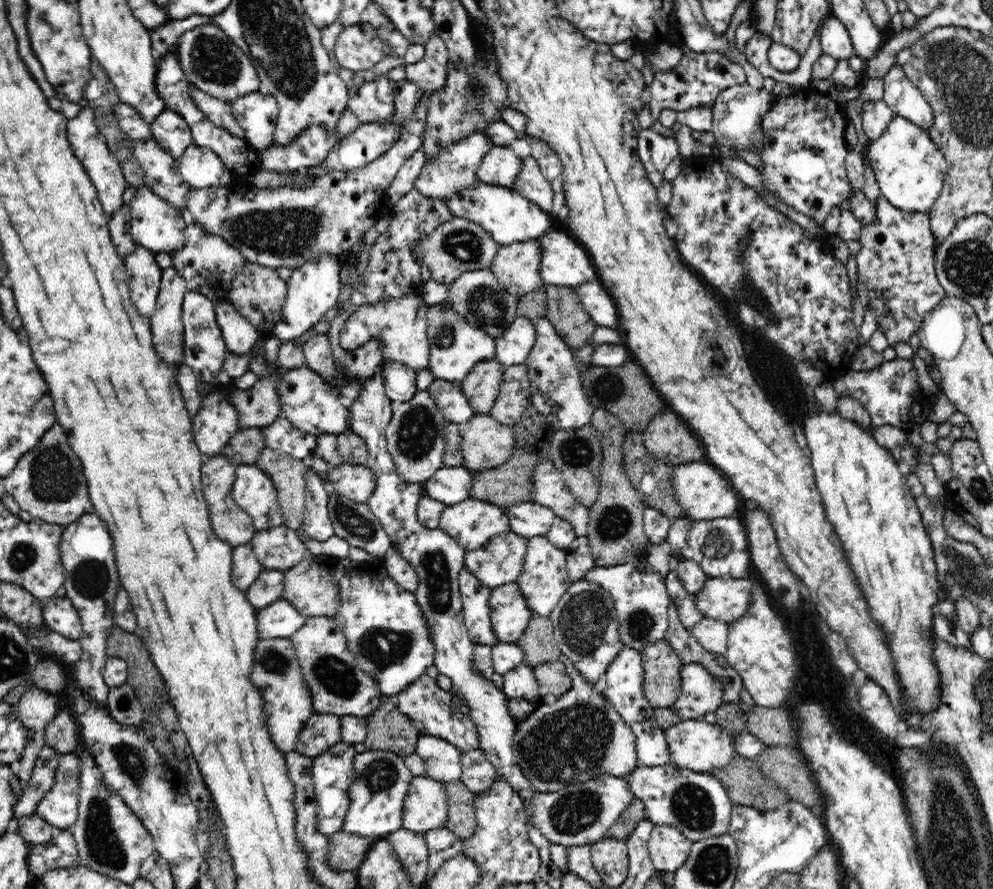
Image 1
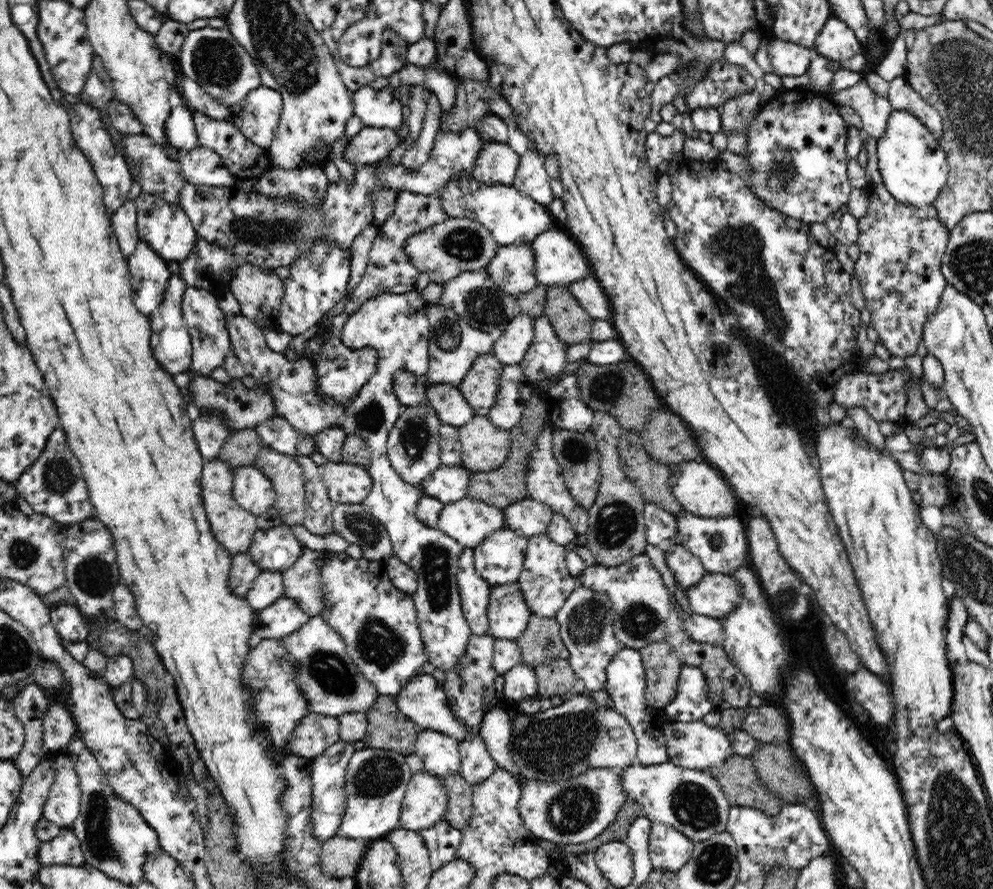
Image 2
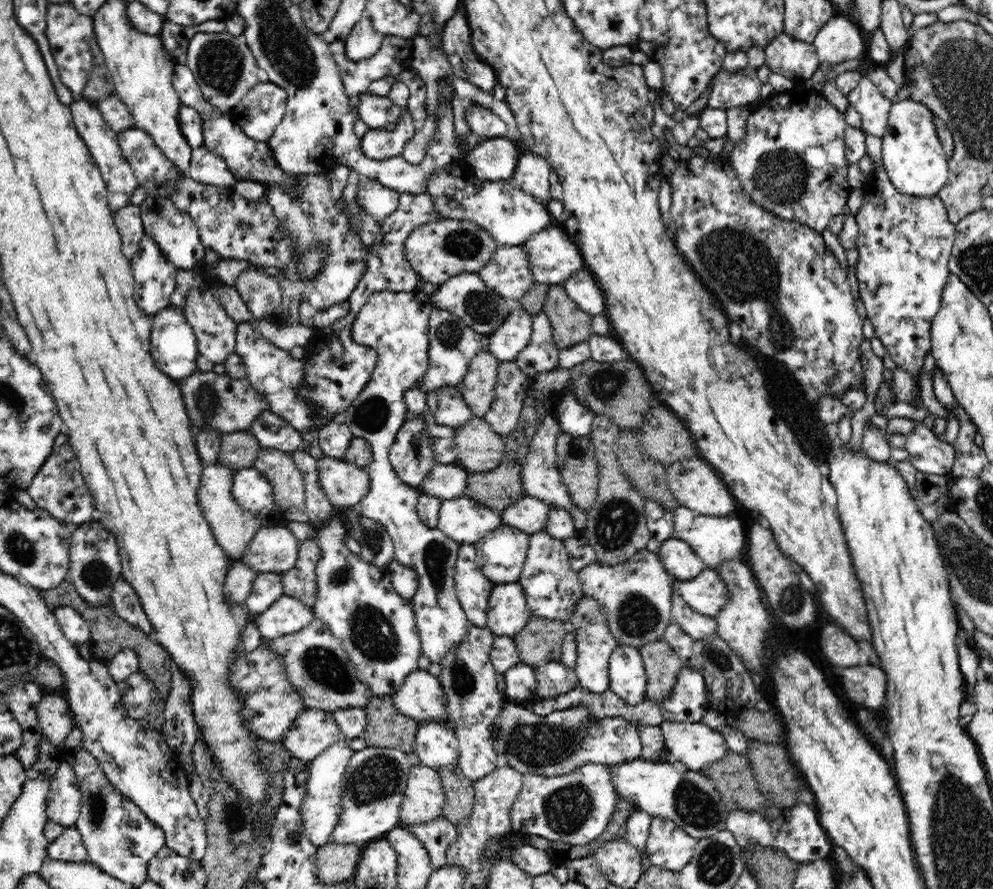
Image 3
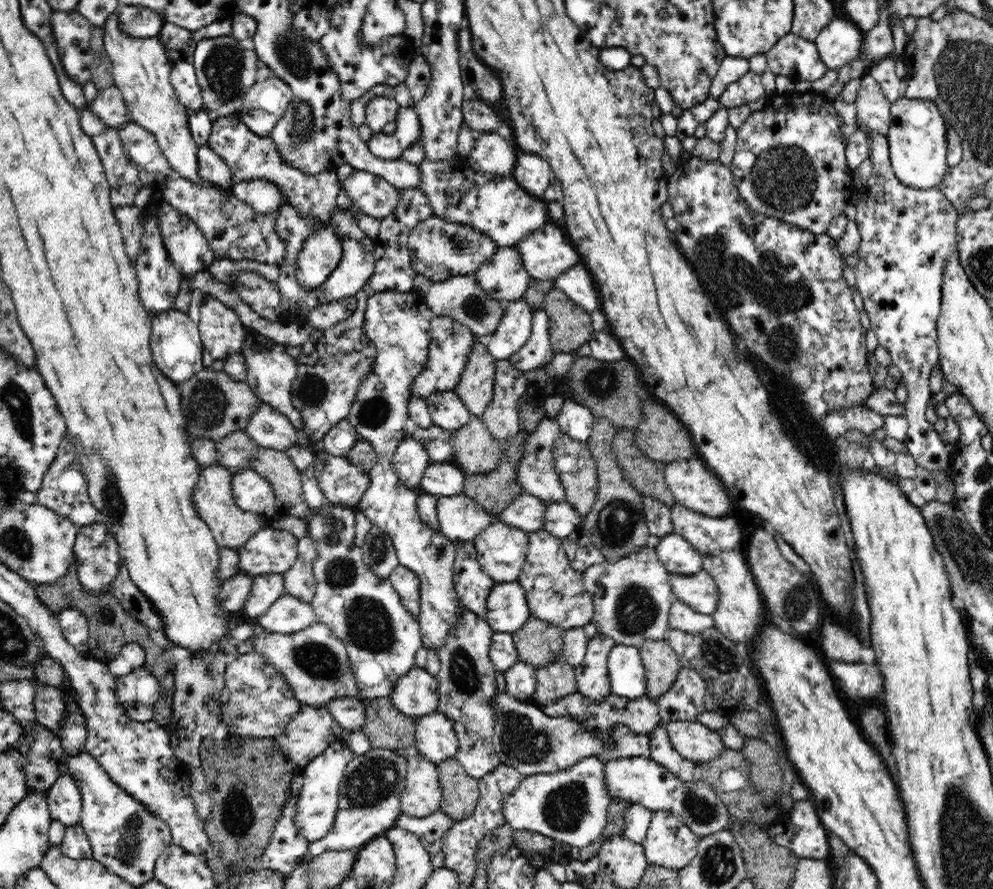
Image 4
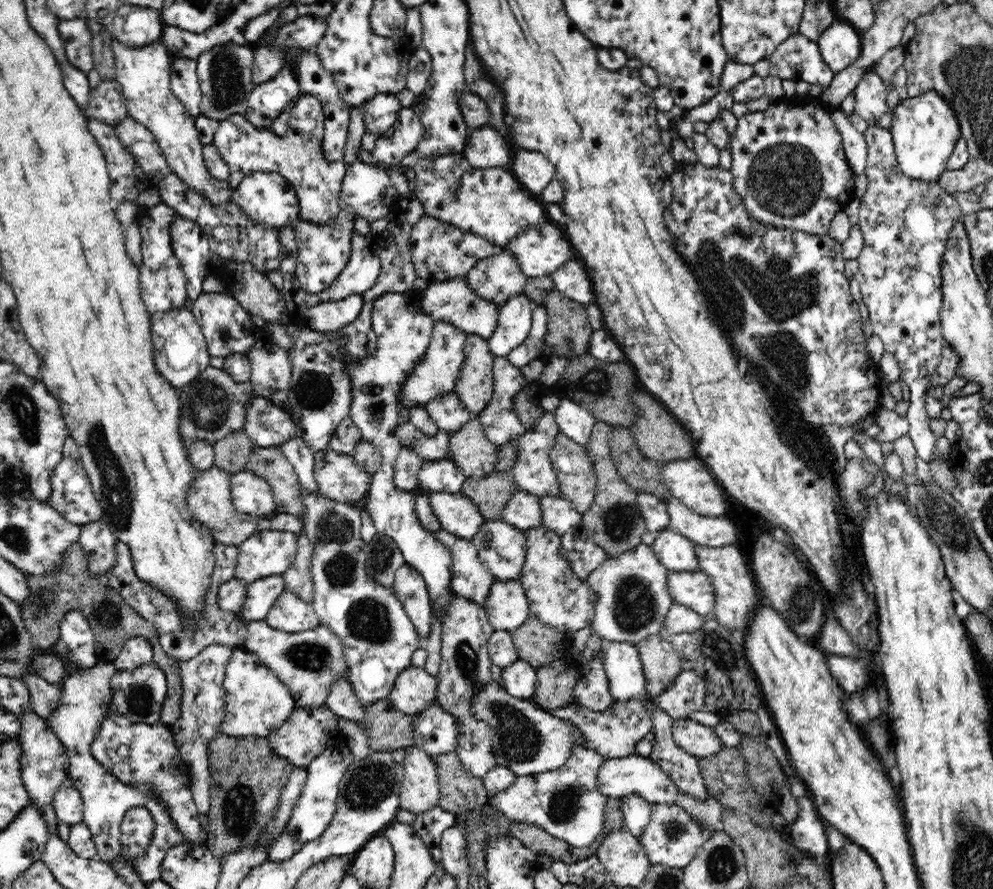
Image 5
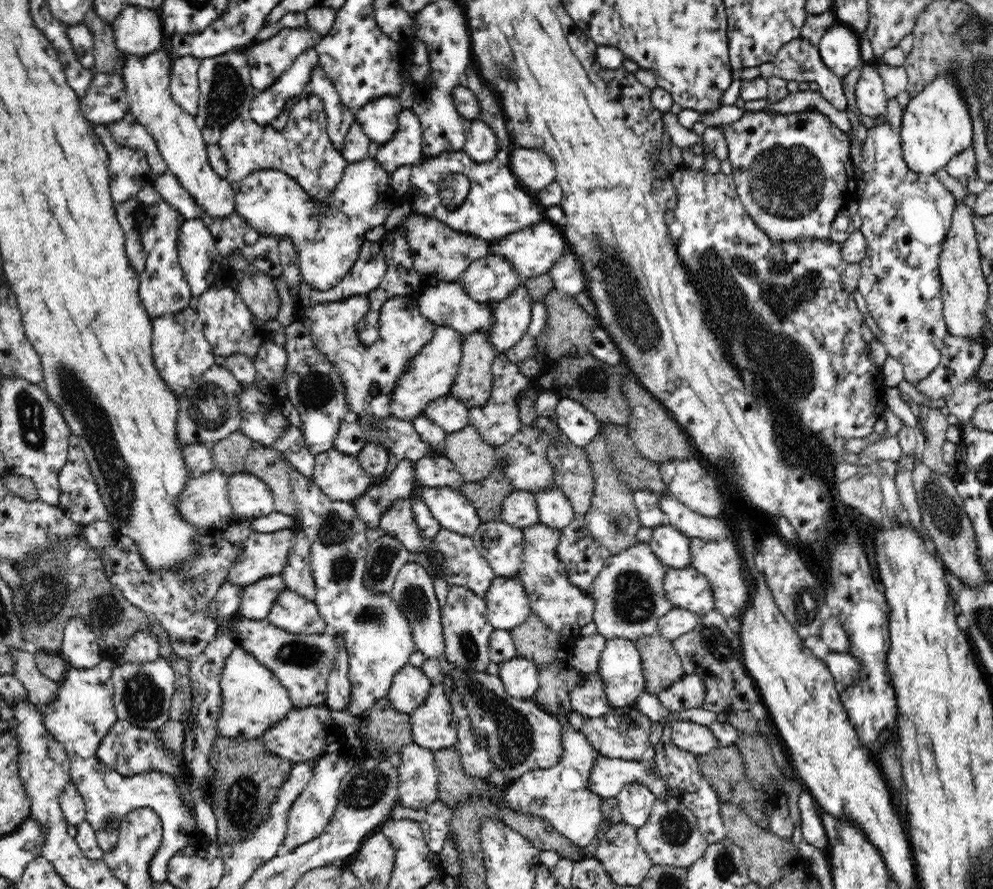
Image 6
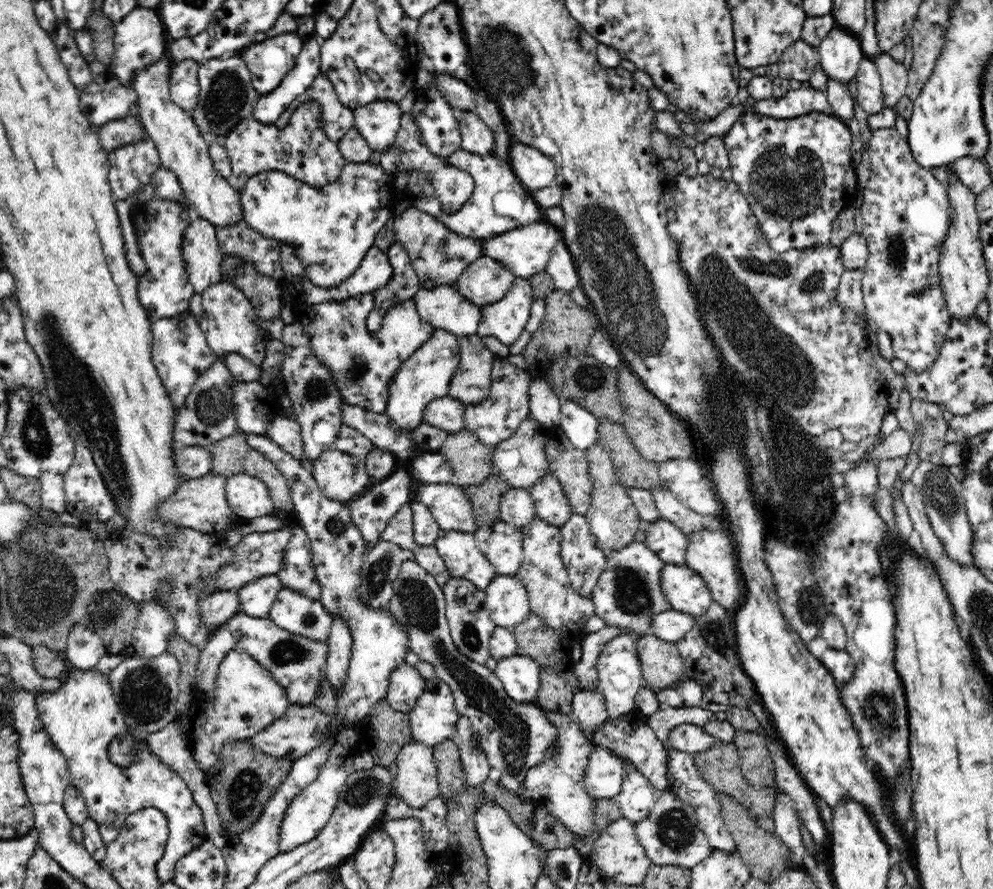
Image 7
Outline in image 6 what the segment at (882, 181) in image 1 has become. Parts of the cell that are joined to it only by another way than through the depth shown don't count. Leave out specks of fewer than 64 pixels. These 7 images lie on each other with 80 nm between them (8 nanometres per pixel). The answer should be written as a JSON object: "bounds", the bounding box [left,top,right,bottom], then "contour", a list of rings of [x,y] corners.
{"bounds":[898,71,972,175],"contour":[[[954,71],[938,77],[915,97],[911,97],[907,105],[902,108],[898,135],[902,159],[912,173],[936,175],[956,153],[972,144],[972,124],[968,115],[968,107],[962,99],[962,91],[956,85]]]}

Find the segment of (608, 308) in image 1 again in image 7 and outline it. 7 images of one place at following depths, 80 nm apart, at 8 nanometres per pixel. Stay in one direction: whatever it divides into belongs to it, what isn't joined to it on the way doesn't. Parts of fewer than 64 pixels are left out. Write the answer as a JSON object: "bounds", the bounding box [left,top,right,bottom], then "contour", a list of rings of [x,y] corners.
{"bounds":[545,240,581,293],"contour":[[[563,240],[552,251],[545,271],[552,277],[558,291],[570,293],[581,286],[575,260]]]}

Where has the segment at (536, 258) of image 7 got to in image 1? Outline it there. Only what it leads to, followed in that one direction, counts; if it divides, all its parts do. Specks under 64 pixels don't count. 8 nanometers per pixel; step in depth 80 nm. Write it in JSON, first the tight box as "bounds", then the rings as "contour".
{"bounds":[538,229,600,289],"contour":[[[552,229],[538,241],[542,249],[540,274],[544,285],[574,289],[600,279],[587,250],[568,231]]]}

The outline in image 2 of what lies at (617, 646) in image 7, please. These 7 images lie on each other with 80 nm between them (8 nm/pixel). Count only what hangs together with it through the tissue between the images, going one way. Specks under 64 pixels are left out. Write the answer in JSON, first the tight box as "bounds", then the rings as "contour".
{"bounds":[604,646,669,766],"contour":[[[622,646],[608,663],[604,686],[608,698],[611,700],[611,708],[624,716],[635,732],[639,764],[650,766],[668,762],[669,752],[663,735],[662,723],[652,713],[651,707],[645,699],[645,680],[645,668],[639,649]]]}

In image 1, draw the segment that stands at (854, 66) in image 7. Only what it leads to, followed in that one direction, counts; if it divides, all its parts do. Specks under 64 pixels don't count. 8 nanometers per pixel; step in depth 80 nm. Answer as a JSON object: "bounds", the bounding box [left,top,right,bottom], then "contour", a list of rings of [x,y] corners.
{"bounds":[820,16,854,60],"contour":[[[827,16],[820,34],[821,48],[824,54],[829,54],[837,60],[849,59],[854,55],[850,35],[846,27],[835,16]]]}

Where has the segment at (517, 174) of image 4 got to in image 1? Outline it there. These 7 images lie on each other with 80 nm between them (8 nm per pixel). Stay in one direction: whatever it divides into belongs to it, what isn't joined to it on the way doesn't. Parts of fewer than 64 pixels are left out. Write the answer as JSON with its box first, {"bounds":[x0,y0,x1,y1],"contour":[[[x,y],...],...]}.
{"bounds":[513,156,554,215],"contour":[[[530,156],[523,160],[518,178],[514,181],[513,189],[525,196],[530,202],[538,205],[542,211],[552,215],[554,189],[550,181],[542,175],[538,163]]]}

